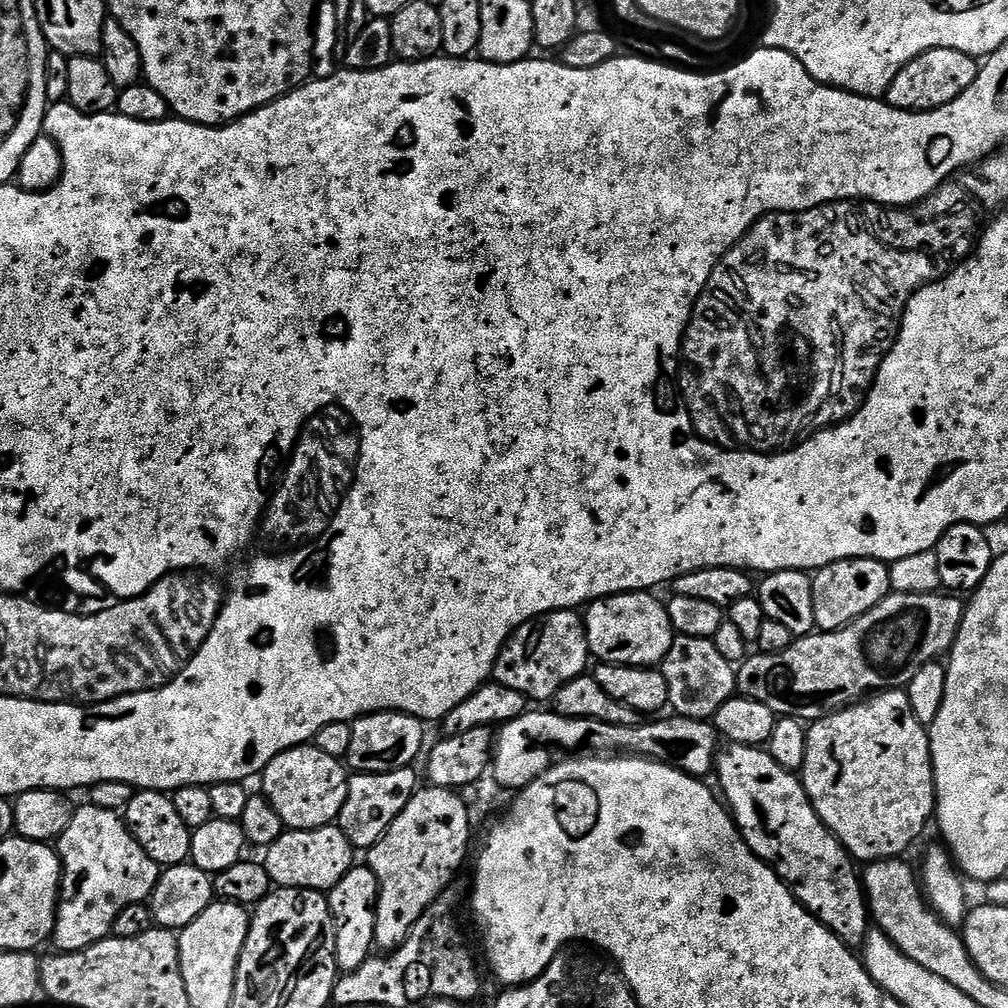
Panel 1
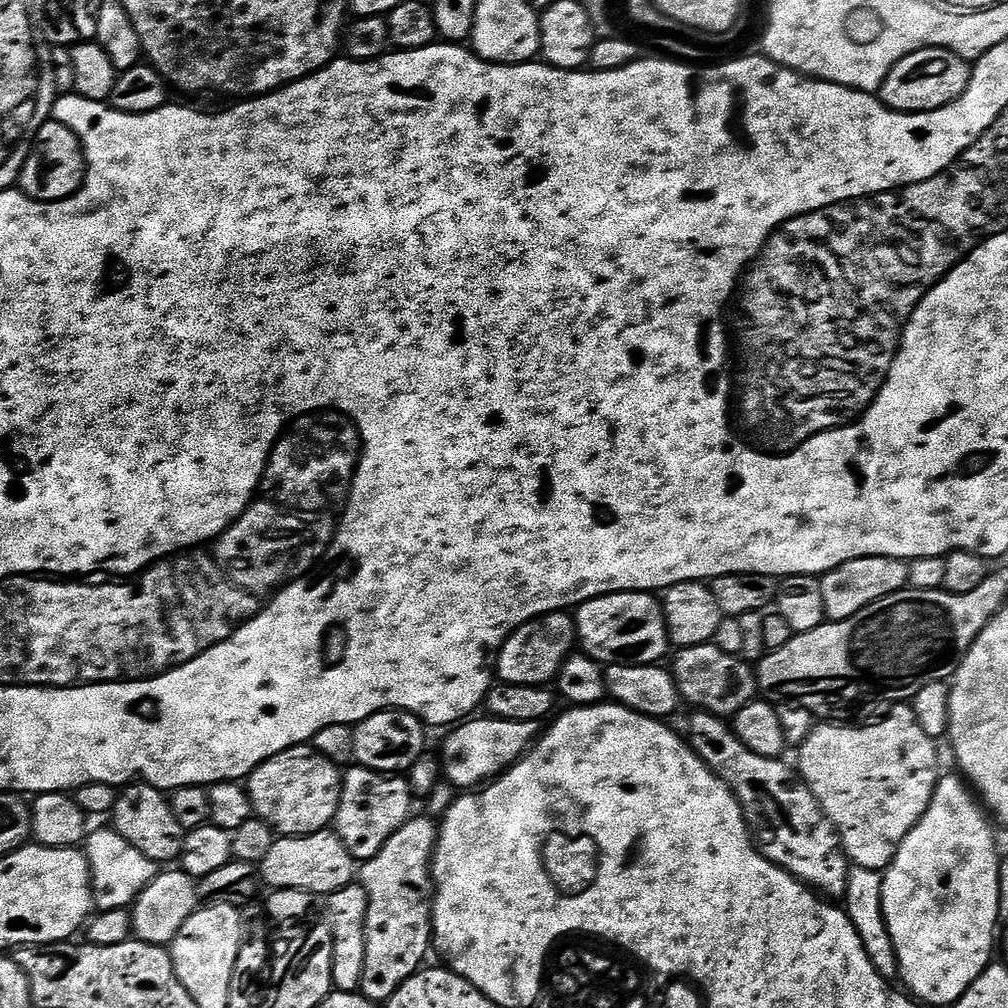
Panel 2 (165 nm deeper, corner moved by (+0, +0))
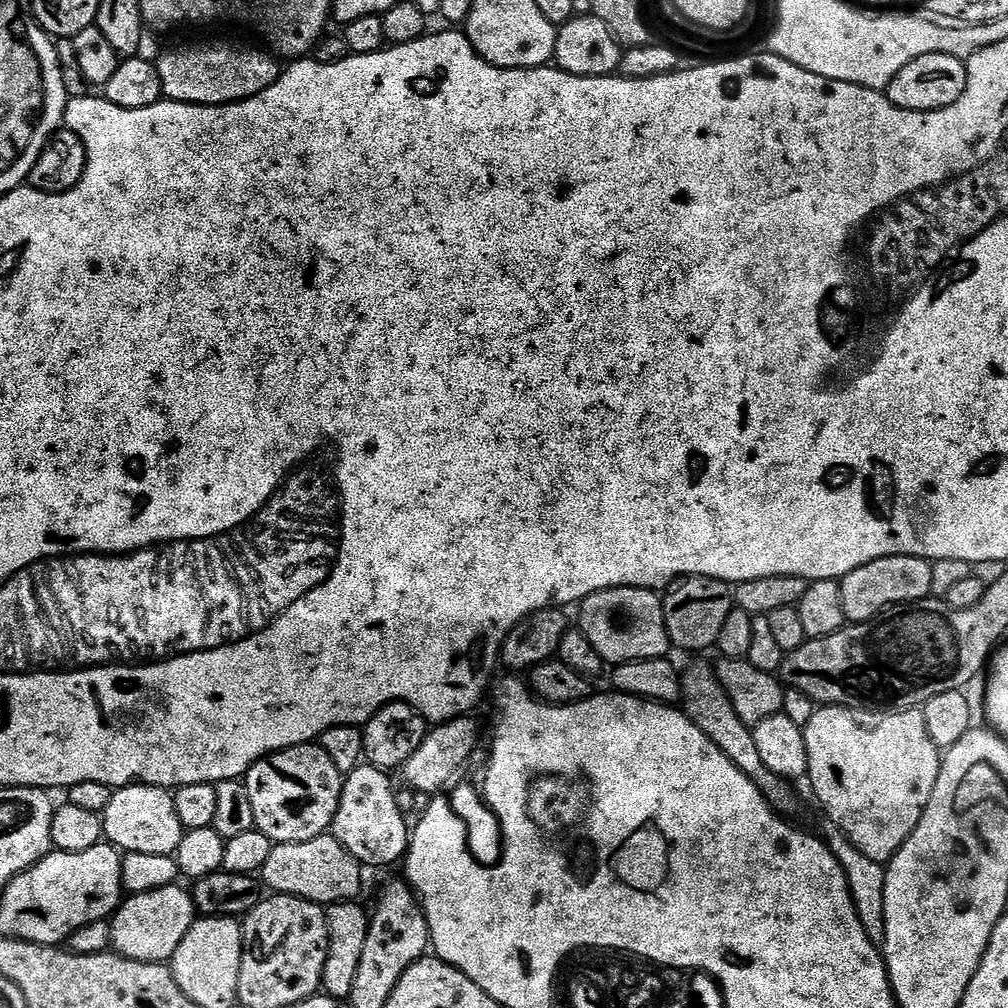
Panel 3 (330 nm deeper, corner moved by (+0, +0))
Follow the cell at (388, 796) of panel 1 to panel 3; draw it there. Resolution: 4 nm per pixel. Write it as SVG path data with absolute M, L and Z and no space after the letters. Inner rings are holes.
M361 763L359 768L344 776L344 789L342 798L338 802L338 810L334 814L334 822L330 829L330 835L350 853L361 865L372 868L388 868L391 864L399 865L408 851L410 839L410 824L402 811L398 810L395 801L397 789L392 786L392 780L387 771L382 768L374 768L371 764Z

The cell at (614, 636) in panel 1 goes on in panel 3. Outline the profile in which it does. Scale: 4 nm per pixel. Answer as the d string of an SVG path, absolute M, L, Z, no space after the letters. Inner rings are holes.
M611 588L596 592L580 601L578 611L579 631L590 638L590 646L594 646L594 650L598 650L598 654L609 665L635 660L659 660L669 655L664 602L651 588Z

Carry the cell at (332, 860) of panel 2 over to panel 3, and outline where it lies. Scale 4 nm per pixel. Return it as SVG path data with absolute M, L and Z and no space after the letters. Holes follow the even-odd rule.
M330 834L314 838L310 842L277 844L272 849L262 880L272 887L273 893L281 896L297 896L311 904L331 906L357 899L360 892L360 871L362 865Z

